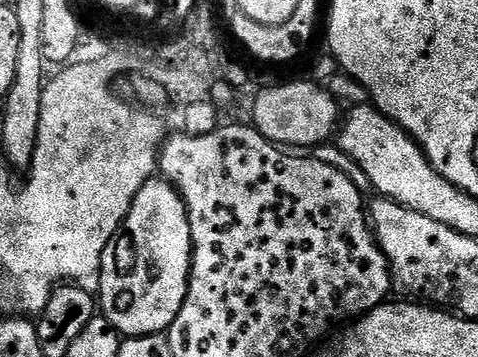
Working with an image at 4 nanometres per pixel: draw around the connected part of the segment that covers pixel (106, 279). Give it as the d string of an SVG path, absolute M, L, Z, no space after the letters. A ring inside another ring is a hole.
M154 176L136 192L124 222L103 252L103 262L100 264L100 290L97 294L99 308L105 320L111 322L122 337L130 339L160 335L168 331L186 300L192 252L189 214L180 191L168 180Z

